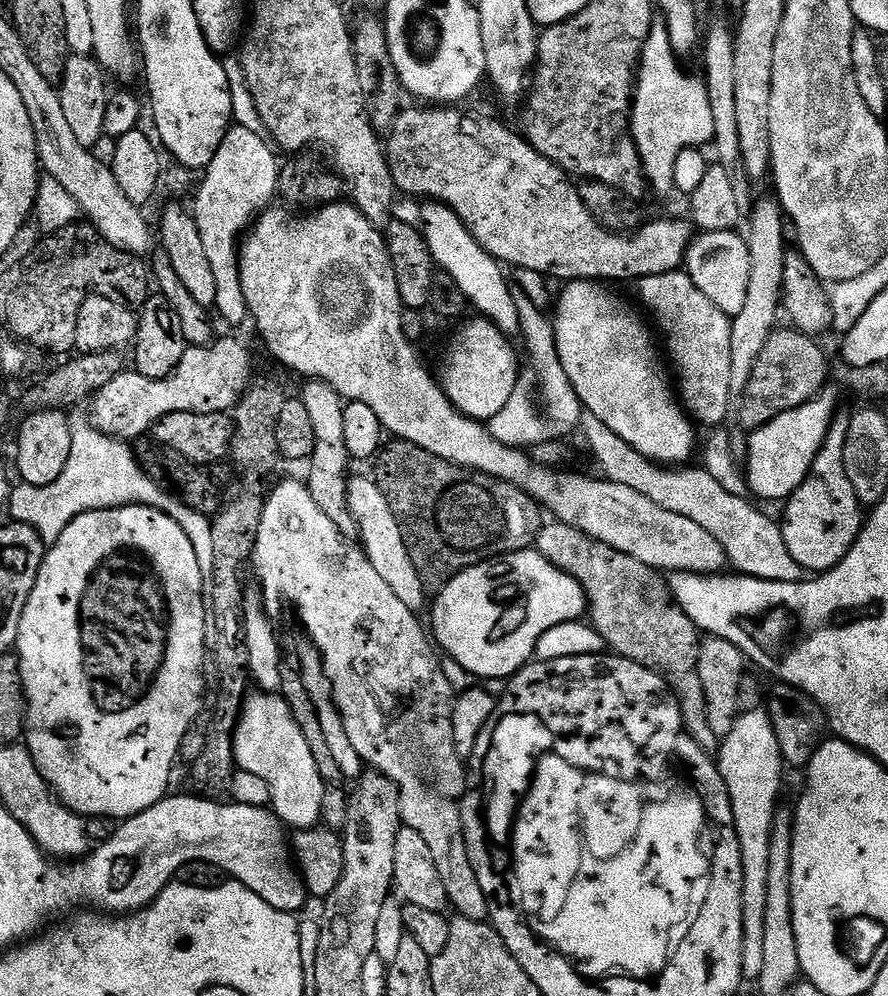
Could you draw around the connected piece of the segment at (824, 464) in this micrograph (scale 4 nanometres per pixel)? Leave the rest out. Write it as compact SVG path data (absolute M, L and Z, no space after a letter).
M837 415L830 430L819 441L816 456L806 468L802 486L786 501L782 527L786 546L798 562L812 574L827 572L836 567L860 537L862 505L846 478L846 434L850 430L851 415Z

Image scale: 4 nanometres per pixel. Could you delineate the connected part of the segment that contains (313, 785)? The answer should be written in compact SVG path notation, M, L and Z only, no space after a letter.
M259 690L253 693L253 696L252 693L245 695L242 701L236 732L232 736L236 767L255 774L270 786L270 808L281 824L292 830L315 828L321 823L322 794L326 787L322 774L318 774L318 762L314 762L310 745L294 722L284 697Z

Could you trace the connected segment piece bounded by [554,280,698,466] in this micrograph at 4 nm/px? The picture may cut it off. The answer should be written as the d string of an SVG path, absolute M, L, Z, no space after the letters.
M573 280L571 282L565 283L563 285L563 287L561 287L561 288L564 288L564 289L562 289L561 292L558 292L558 299L555 301L555 304L554 304L554 323L556 326L556 341L558 342L558 354L562 358L562 366L566 370L566 378L570 378L570 382L572 383L572 385L574 386L574 390L578 394L578 398L580 399L581 405L583 405L583 407L585 409L590 411L590 413L594 414L594 416L597 417L599 419L599 421L604 422L606 424L606 426L610 426L610 429L614 430L614 433L618 434L618 437L622 438L623 441L628 442L630 444L630 446L632 446L634 448L634 450L638 451L639 454L644 455L646 458L653 460L657 464L663 465L663 466L684 466L684 465L687 465L689 463L689 461L691 461L688 459L691 458L692 451L694 451L695 448L697 451L697 448L698 448L698 440L697 440L697 444L696 444L696 432L695 432L695 430L697 431L697 429L694 427L693 421L690 419L688 413L684 411L684 409L683 409L683 407L678 399L677 393L674 391L673 385L670 383L670 380L669 380L670 385L668 385L668 380L666 377L664 377L664 372L662 369L660 369L659 362L656 361L656 348L654 345L652 345L652 336L650 333L648 333L647 326L644 325L643 322L640 321L639 318L636 317L634 313L628 312L628 304L626 301L623 300L622 297L615 296L615 294L612 293L610 289L608 289L611 287L605 286L603 283L597 282L595 280Z

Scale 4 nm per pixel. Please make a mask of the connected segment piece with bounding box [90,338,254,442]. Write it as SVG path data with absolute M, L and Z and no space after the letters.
M216 338L201 348L190 346L182 354L182 362L178 362L176 369L166 378L155 380L135 370L122 371L92 396L90 419L102 434L112 436L115 440L135 442L147 437L153 426L166 418L166 414L227 413L235 409L236 403L248 391L253 380L251 354L236 340Z

